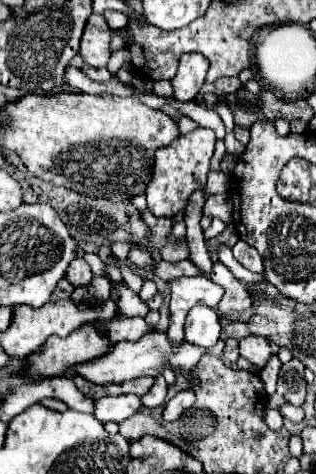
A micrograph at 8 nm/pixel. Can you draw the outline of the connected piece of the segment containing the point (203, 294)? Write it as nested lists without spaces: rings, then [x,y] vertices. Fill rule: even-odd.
[[[206,275],[188,277],[188,279],[180,277],[180,281],[170,283],[170,291],[172,291],[169,303],[171,324],[168,335],[172,337],[172,341],[184,339],[184,321],[186,321],[188,311],[194,305],[216,307],[224,295],[224,287],[216,285]]]

